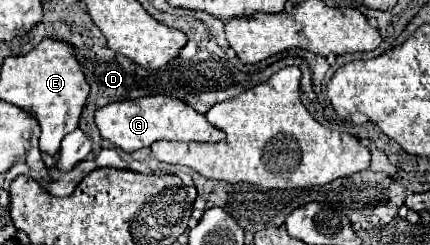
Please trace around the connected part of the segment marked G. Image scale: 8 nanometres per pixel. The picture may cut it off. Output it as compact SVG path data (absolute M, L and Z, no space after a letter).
M145 96L137 100L111 102L95 112L95 124L101 136L125 152L151 146L157 140L179 140L179 142L217 142L225 138L225 132L209 124L209 120L195 108L173 96Z

